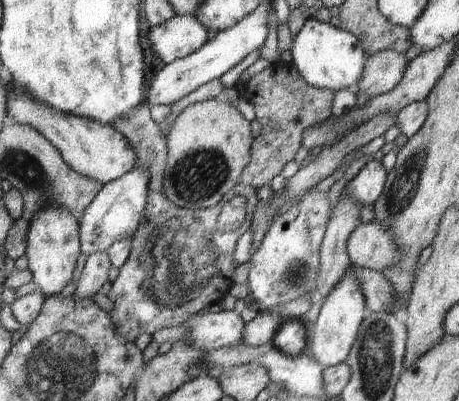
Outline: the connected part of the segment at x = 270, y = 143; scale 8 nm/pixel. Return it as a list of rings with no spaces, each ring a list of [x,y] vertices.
[[[284,57],[251,77],[245,83],[243,96],[254,106],[261,133],[252,142],[251,160],[240,176],[240,182],[255,190],[270,185],[281,174],[285,165],[295,159],[302,147],[304,134],[331,117],[334,95],[331,91],[308,85],[292,61]]]

